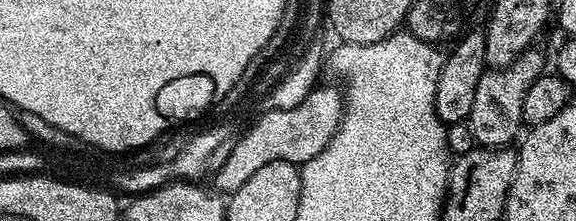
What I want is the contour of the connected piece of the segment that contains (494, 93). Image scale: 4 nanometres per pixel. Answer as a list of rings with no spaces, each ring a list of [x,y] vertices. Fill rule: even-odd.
[[[537,48],[523,51],[510,66],[486,69],[479,80],[479,88],[475,88],[475,100],[467,119],[478,147],[505,148],[518,141],[523,130],[523,100],[527,97],[527,88],[531,88],[546,70],[545,58]]]

